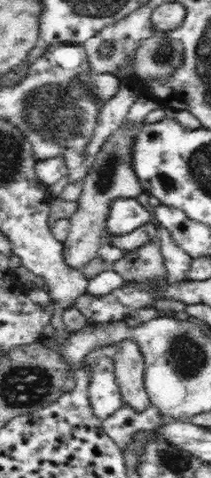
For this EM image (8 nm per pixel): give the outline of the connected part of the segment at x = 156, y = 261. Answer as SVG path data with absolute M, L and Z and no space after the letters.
M158 236L134 249L123 252L119 260L108 266L110 270L120 274L125 282L168 277Z

